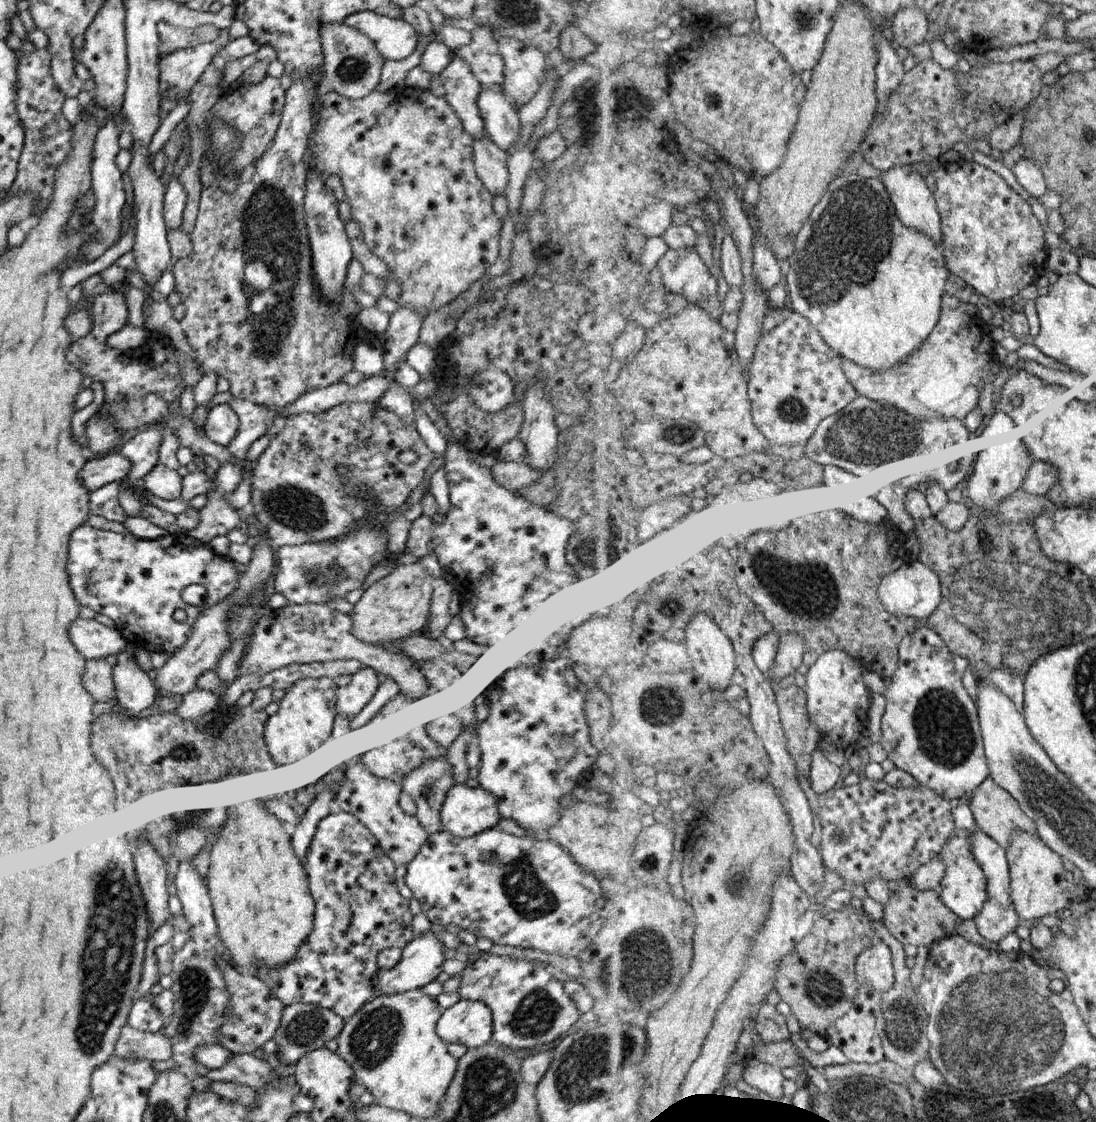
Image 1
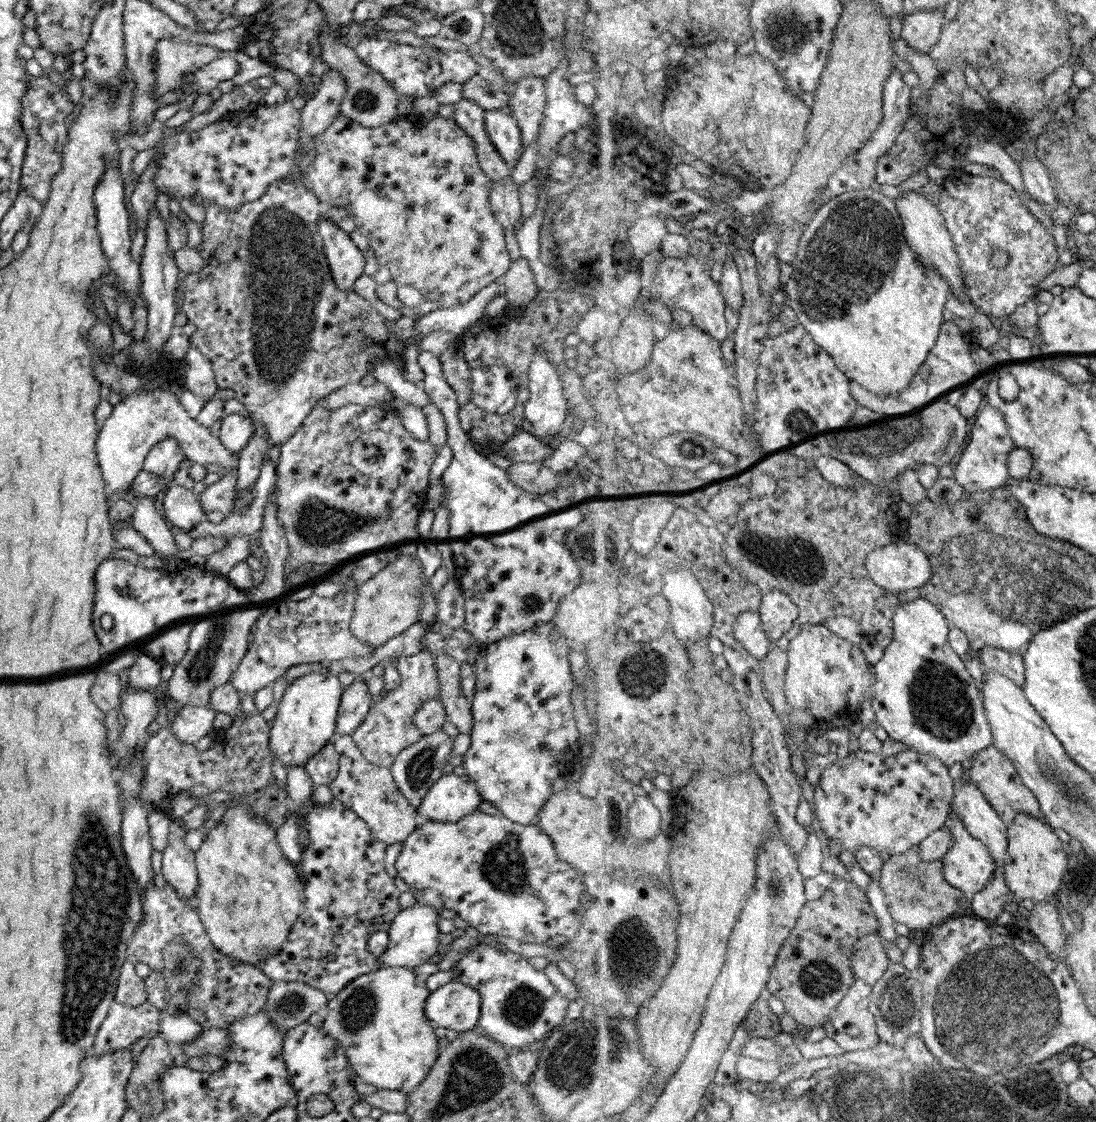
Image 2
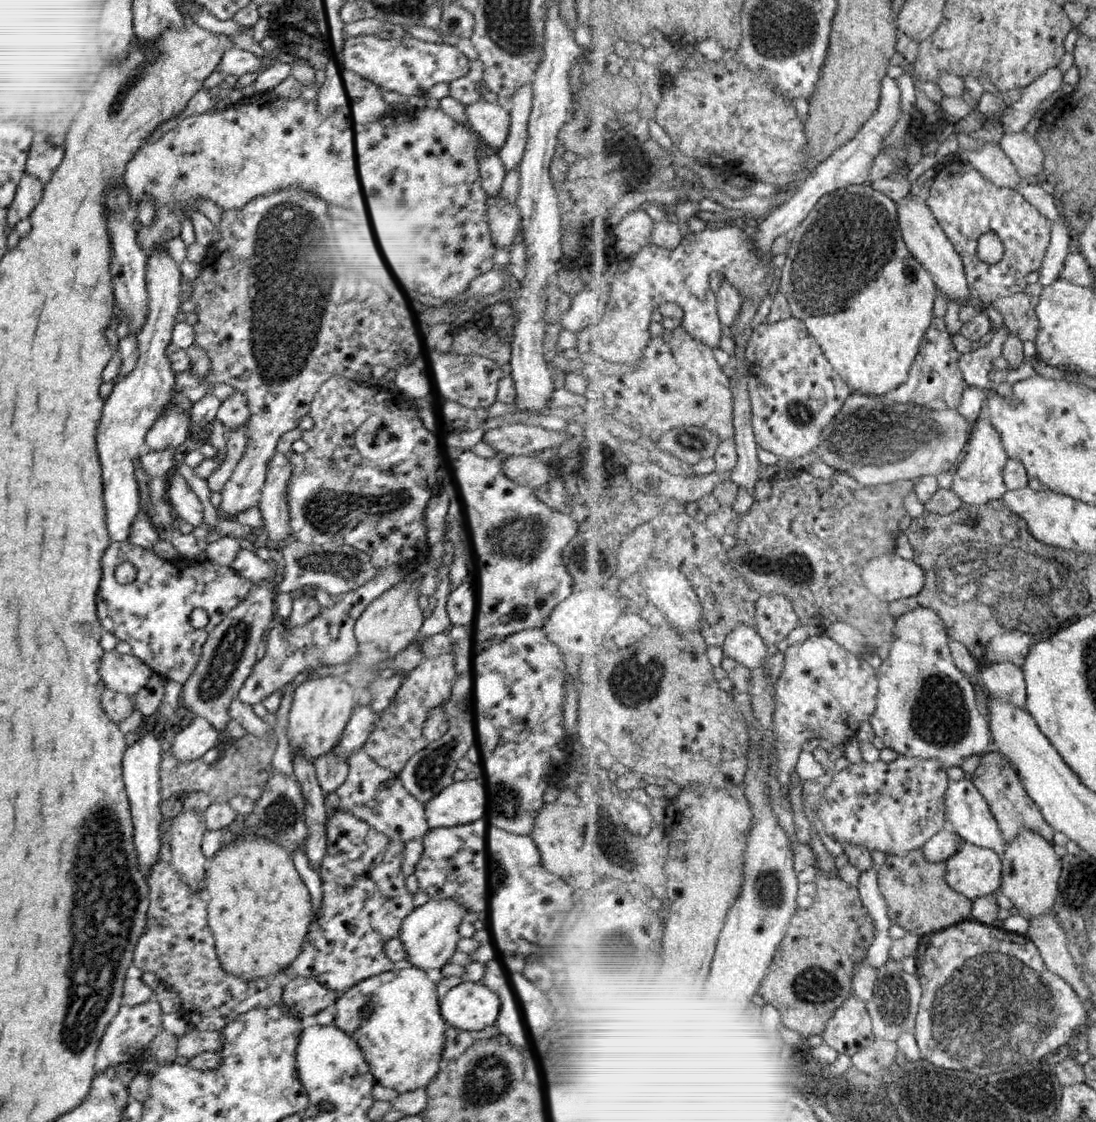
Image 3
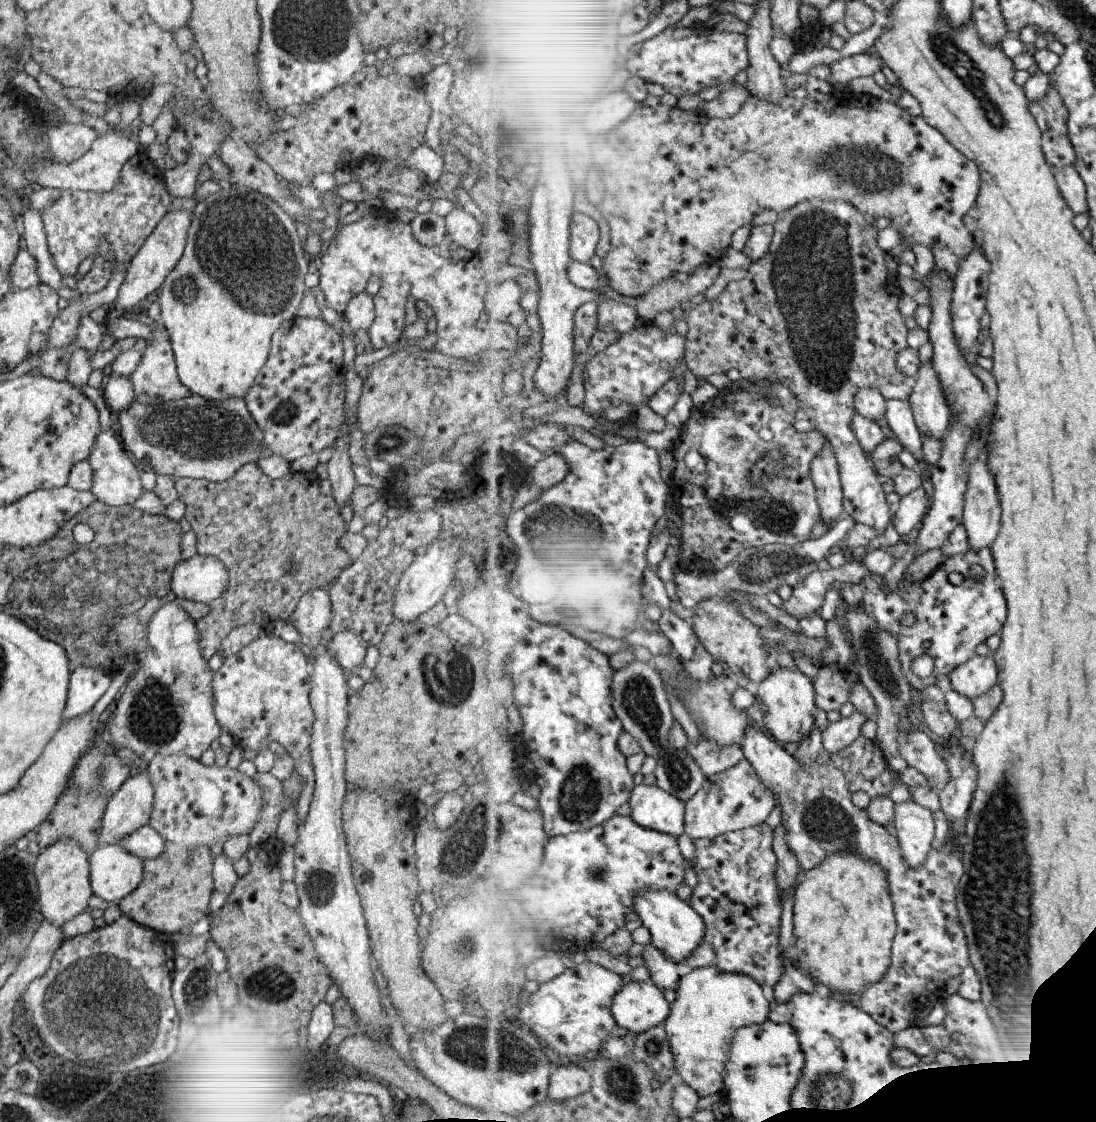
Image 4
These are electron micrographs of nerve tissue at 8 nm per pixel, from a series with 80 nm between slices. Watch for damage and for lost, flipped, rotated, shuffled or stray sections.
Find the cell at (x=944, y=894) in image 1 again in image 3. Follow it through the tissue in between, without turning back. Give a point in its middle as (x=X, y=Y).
(x=976, y=873)

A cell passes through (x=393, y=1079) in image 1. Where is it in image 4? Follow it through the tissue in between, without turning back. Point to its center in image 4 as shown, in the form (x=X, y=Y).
(x=710, y=1006)

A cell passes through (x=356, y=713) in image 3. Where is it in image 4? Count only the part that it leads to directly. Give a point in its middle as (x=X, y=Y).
(x=929, y=948)

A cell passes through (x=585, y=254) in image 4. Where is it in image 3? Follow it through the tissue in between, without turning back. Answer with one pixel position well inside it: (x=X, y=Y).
(x=504, y=219)

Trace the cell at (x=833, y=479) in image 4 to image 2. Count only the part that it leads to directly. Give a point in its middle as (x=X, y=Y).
(x=218, y=640)

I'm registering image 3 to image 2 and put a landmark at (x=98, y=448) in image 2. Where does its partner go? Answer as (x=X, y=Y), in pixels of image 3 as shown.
(x=98, y=435)

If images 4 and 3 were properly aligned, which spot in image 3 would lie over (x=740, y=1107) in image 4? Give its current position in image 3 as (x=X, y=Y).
(x=363, y=1105)

